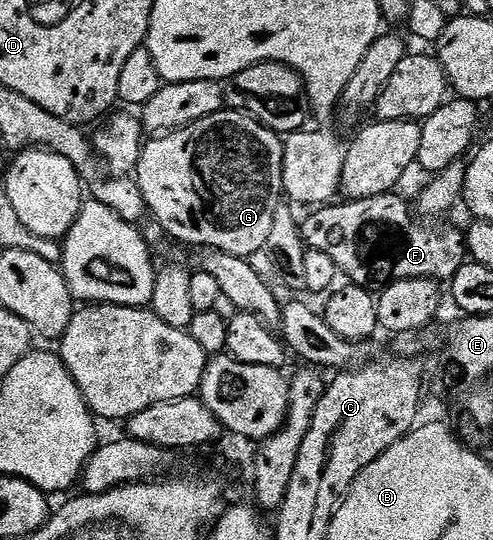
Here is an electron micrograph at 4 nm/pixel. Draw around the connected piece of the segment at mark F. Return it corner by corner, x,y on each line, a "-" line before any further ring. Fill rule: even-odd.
392,191
390,193
382,193
381,195
373,195
369,199
357,199
352,201
350,199
340,200
338,203
328,203
322,207
316,208
307,218
302,218
301,232
303,234
303,243
309,249
316,249
317,251
325,251
329,255
329,259
333,259
333,263
337,263
340,274
350,284
362,285
364,287
374,286
374,281
379,284
379,287
386,287
394,281
401,280
433,280
438,283
450,282
453,275
457,275
457,271
462,265
466,265
469,260
467,252
467,234
461,228
458,229
455,225
439,225
443,223
432,223
427,219
420,219
417,216
416,210
407,206
407,201
403,197
398,197
398,192

